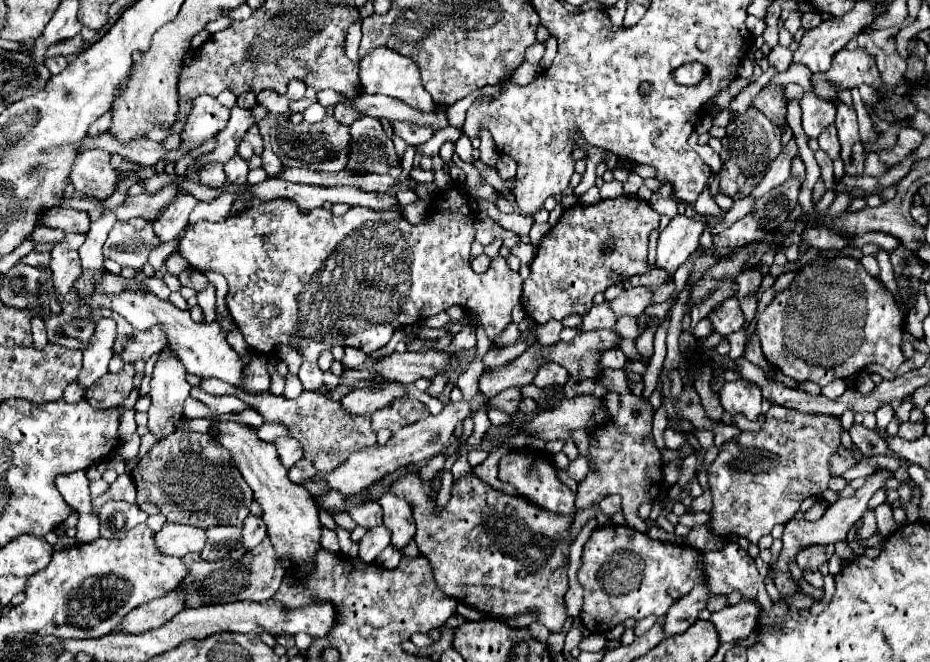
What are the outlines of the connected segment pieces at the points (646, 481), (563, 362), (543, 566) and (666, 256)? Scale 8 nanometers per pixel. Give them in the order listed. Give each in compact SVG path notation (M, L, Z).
M604 370L602 384L620 394L620 412L614 420L602 424L602 428L594 428L590 432L590 454L596 464L596 472L588 472L588 476L578 484L576 512L598 504L608 494L620 494L626 524L640 530L644 528L644 522L638 516L640 504L654 502L662 490L660 450L652 440L652 406L630 392L624 370Z
M592 330L580 332L572 342L556 342L544 346L540 356L544 362L556 362L568 370L572 378L596 378L600 376L598 358L604 350L616 348L620 336L614 330Z
M408 472L394 480L388 488L396 498L406 498L412 506L412 516L416 522L414 542L422 556L430 560L436 586L450 598L462 604L470 604L486 616L492 618L512 618L524 610L536 608L540 622L550 630L558 632L566 620L564 594L568 590L566 582L566 562L570 548L570 524L574 516L554 514L522 496L508 496L494 490L490 484L482 482L478 476L468 472L466 476L454 480L452 494L446 506L438 508L432 500L432 482L424 482L418 472Z
M686 216L672 218L658 236L656 266L668 272L676 272L678 266L682 266L688 260L688 256L696 250L704 228L706 224L702 220Z

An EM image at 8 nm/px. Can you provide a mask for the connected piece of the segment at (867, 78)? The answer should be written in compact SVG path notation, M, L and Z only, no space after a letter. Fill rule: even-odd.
M840 50L832 58L830 70L812 76L814 94L830 102L836 102L838 90L858 88L862 84L868 84L876 90L882 88L876 60L872 60L872 56L868 56L864 50Z

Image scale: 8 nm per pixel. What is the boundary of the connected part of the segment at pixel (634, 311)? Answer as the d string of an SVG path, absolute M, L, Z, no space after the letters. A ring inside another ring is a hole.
M636 286L636 288L630 288L630 290L624 290L618 298L614 298L610 304L612 312L616 314L616 318L622 318L622 316L640 316L644 312L644 308L650 304L650 290L646 286Z

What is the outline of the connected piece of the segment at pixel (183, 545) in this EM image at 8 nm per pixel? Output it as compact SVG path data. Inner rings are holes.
M164 524L164 528L156 534L156 546L160 552L168 556L186 556L190 552L202 552L206 544L206 530L198 526L182 526L182 524Z

